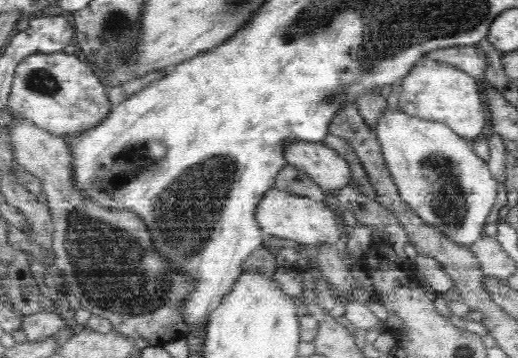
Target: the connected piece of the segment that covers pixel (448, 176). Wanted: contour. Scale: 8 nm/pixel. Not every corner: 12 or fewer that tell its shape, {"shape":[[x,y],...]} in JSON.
{"shape":[[387,107],[375,132],[399,195],[469,247],[497,182],[444,122]]}

